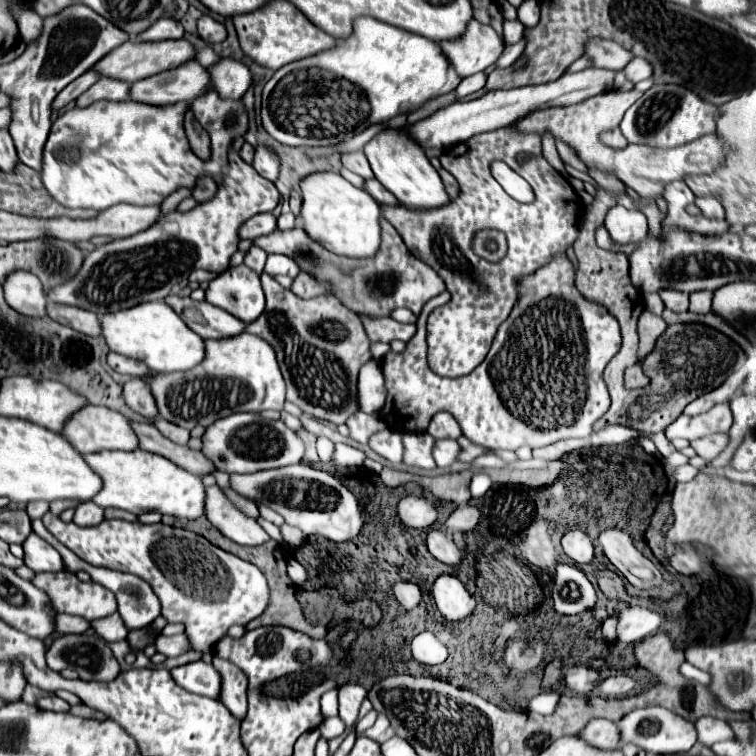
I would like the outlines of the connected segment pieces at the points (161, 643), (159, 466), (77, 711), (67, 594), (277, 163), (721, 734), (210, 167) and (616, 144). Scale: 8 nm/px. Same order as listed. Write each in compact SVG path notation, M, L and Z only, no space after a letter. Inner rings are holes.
M157 635L155 637L155 647L159 653L163 653L165 657L177 657L185 651L189 651L189 641L185 635L173 635L173 637L165 637L165 635Z
M137 449L137 451L101 451L83 457L89 463L89 467L103 479L103 489L93 499L93 503L97 503L103 509L117 507L133 515L157 511L161 515L173 515L179 519L199 519L205 515L203 481L161 455Z
M83 703L71 706L69 713L73 713L73 715L81 715L81 717L88 719L105 719L105 715L103 715L103 713L93 711L93 709L89 709L89 707Z
M69 571L37 573L33 583L47 591L59 613L79 615L87 621L109 617L117 611L115 593L99 583L83 583Z
M257 145L255 147L255 157L253 157L253 169L263 175L269 181L275 181L279 177L281 169L281 159L277 153L273 153L271 147L267 145Z
M704 716L695 721L695 729L697 729L697 741L711 747L717 741L725 741L725 739L735 739L735 733L731 729L728 722Z
M209 89L205 97L199 97L193 101L191 109L195 113L195 119L201 123L201 127L211 137L211 157L207 161L199 159L187 141L185 135L185 109L187 105L165 105L165 107L153 107L153 105L139 105L135 101L97 101L85 109L71 109L59 115L59 119L53 123L49 139L43 149L43 169L41 169L41 181L47 193L61 203L63 207L71 209L95 209L103 211L117 203L133 203L133 205L161 205L161 201L171 195L177 187L189 187L193 189L195 179L199 175L221 175L227 167L227 149L235 135L243 135L247 131L247 113L243 107L243 101L225 101L221 99L215 89ZM233 117L235 123L227 125L227 119Z
M613 129L613 131L609 131L609 133L603 133L601 139L603 139L605 145L609 145L609 147L613 147L613 149L623 149L623 147L627 147L627 139L621 135L619 129Z

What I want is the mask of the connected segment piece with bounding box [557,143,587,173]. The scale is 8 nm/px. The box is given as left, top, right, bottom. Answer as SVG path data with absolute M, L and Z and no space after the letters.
M557 143L557 151L559 151L559 155L561 155L563 163L567 163L567 165L571 165L571 167L575 167L575 169L583 171L583 173L587 173L587 167L585 167L585 165L581 165L581 159L573 153L573 149L569 149L569 147L567 147L567 145L563 145L563 143Z

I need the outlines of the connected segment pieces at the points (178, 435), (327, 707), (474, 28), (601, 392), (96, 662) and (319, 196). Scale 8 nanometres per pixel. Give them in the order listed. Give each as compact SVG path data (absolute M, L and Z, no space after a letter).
M155 419L155 427L167 437L167 439L171 439L173 443L179 443L179 445L187 445L187 441L189 441L189 429L183 429L183 427L179 427L179 425L175 425L175 423L169 423L169 421L165 421L165 419Z
M337 689L327 691L327 693L321 697L321 713L323 713L323 717L337 715Z
M471 21L461 39L441 41L439 45L461 77L493 67L505 49L501 35L491 25L479 21Z
M567 255L555 257L551 263L547 263L533 275L523 277L519 281L519 299L511 315L501 323L485 361L477 365L467 377L457 379L433 373L428 364L427 318L433 309L449 301L449 293L433 297L417 317L417 333L411 337L411 341L407 341L405 353L395 355L393 351L389 351L381 363L385 385L389 391L387 403L381 409L383 421L397 431L425 431L435 413L449 411L457 419L467 439L489 449L509 451L515 451L523 445L543 447L561 439L589 437L593 433L593 423L607 413L611 403L603 381L603 369L621 347L621 331L617 319L607 313L605 307L587 301L577 291L573 279L575 271Z
M59 635L47 649L47 665L53 671L73 669L83 681L111 681L119 675L119 663L107 641L99 635Z
M313 173L301 181L301 217L307 233L325 249L345 257L373 257L381 245L381 205L365 191L353 187L339 173Z

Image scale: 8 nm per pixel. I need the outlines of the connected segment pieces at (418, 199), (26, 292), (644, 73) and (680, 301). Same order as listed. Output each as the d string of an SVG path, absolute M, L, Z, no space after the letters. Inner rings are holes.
M401 129L381 131L365 145L365 155L369 159L369 165L371 165L377 181L381 185L385 185L385 189L389 193L393 193L397 197L399 205L403 205L411 211L429 211L429 209L439 209L439 207L447 205L451 199L445 191L445 185L443 185L437 169L429 163L423 149L399 131Z
M15 271L7 277L5 285L5 301L25 317L47 317L47 295L43 291L41 281L27 273Z
M635 57L627 67L625 67L625 75L629 81L637 83L637 81L643 81L643 79L649 79L653 75L653 69L651 69L651 63L641 59L641 57Z
M663 289L663 291L659 291L659 297L663 299L665 307L669 307L673 311L687 311L687 305L689 305L687 293L675 291L675 289Z

